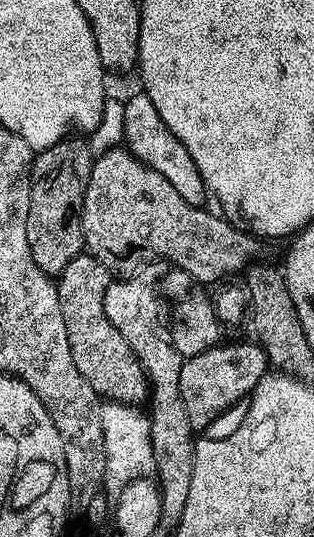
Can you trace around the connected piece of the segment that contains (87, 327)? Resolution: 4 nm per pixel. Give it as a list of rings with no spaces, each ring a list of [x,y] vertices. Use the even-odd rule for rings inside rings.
[[[82,252],[64,267],[62,273],[57,274],[60,315],[64,315],[64,331],[68,331],[68,347],[72,351],[76,371],[84,375],[99,398],[137,406],[138,401],[145,402],[148,397],[146,372],[132,347],[128,347],[128,339],[112,327],[104,311],[104,291],[108,291],[111,280],[111,270],[90,256],[89,252]]]

